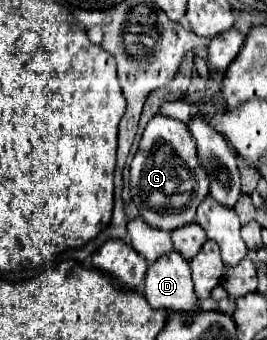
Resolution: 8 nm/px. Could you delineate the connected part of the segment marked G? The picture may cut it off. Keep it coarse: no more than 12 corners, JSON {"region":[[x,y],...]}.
{"region":[[154,115],[130,165],[150,227],[192,223],[210,189],[182,121]]}

